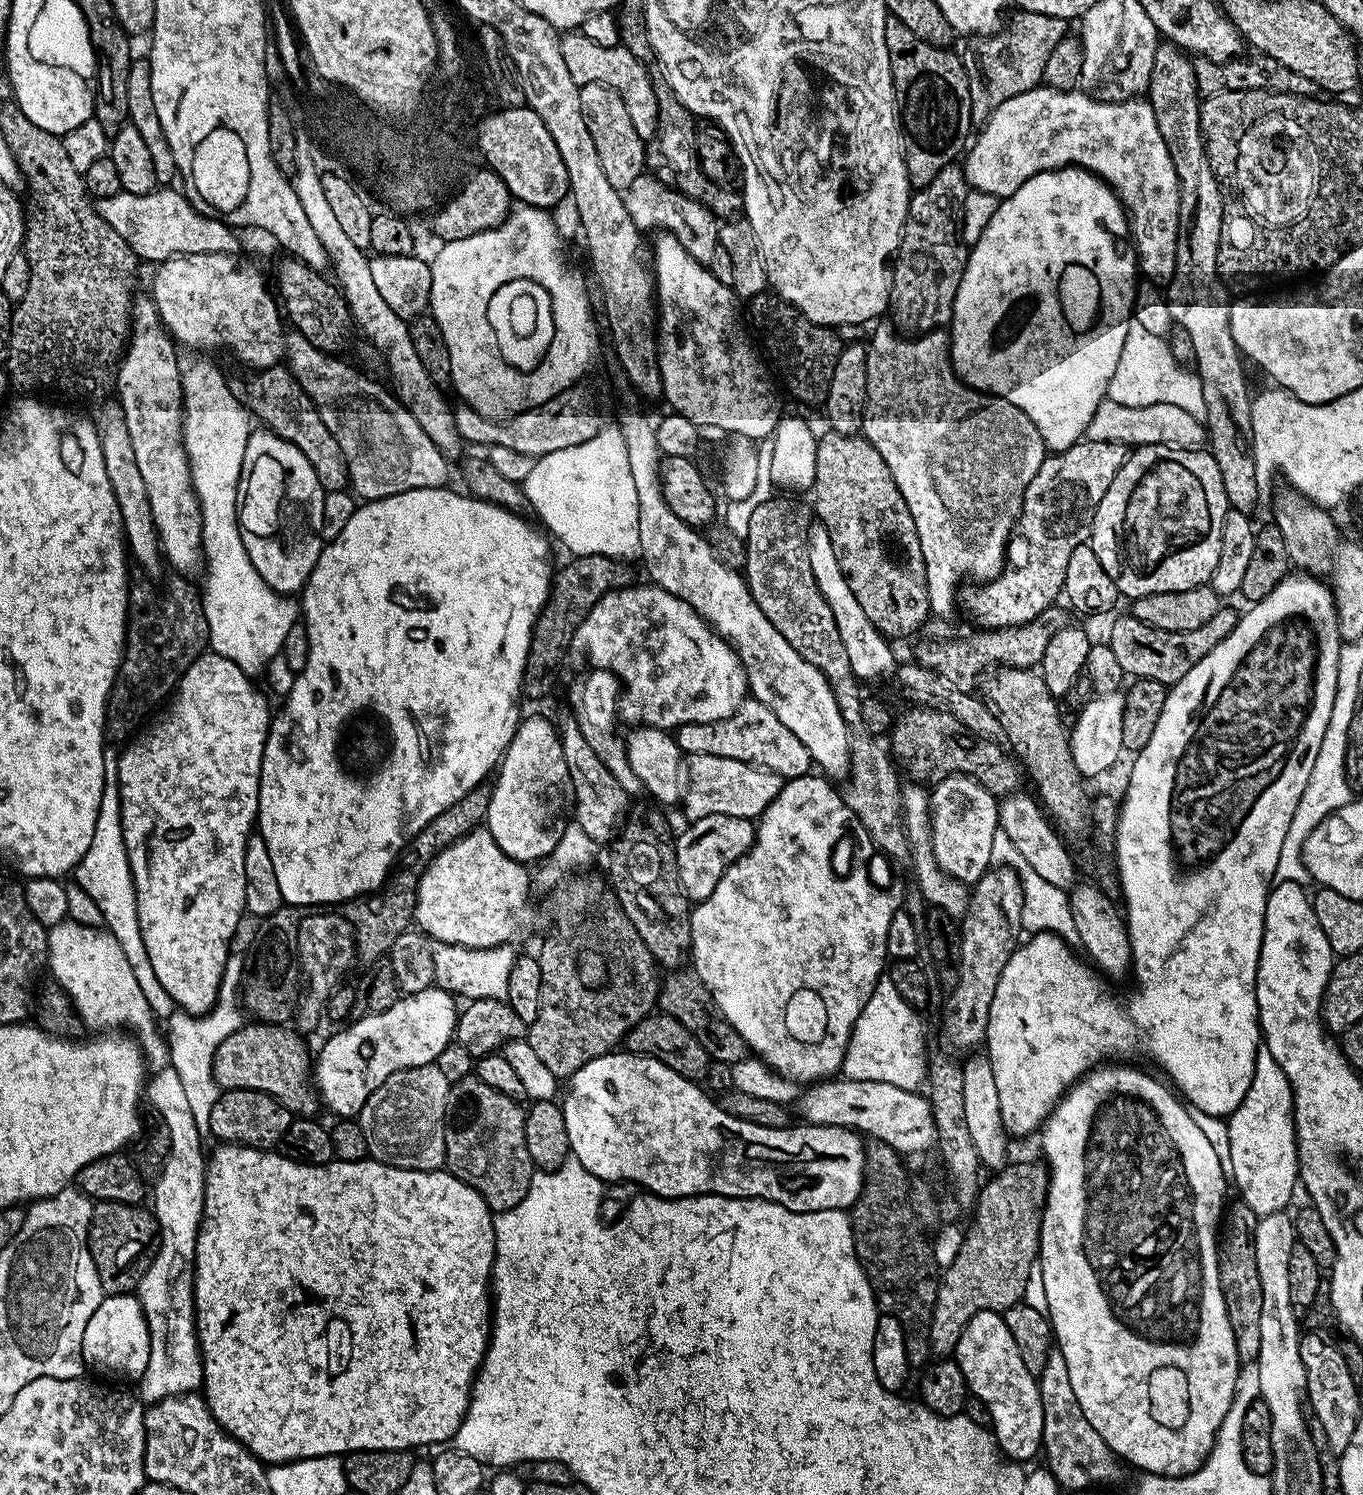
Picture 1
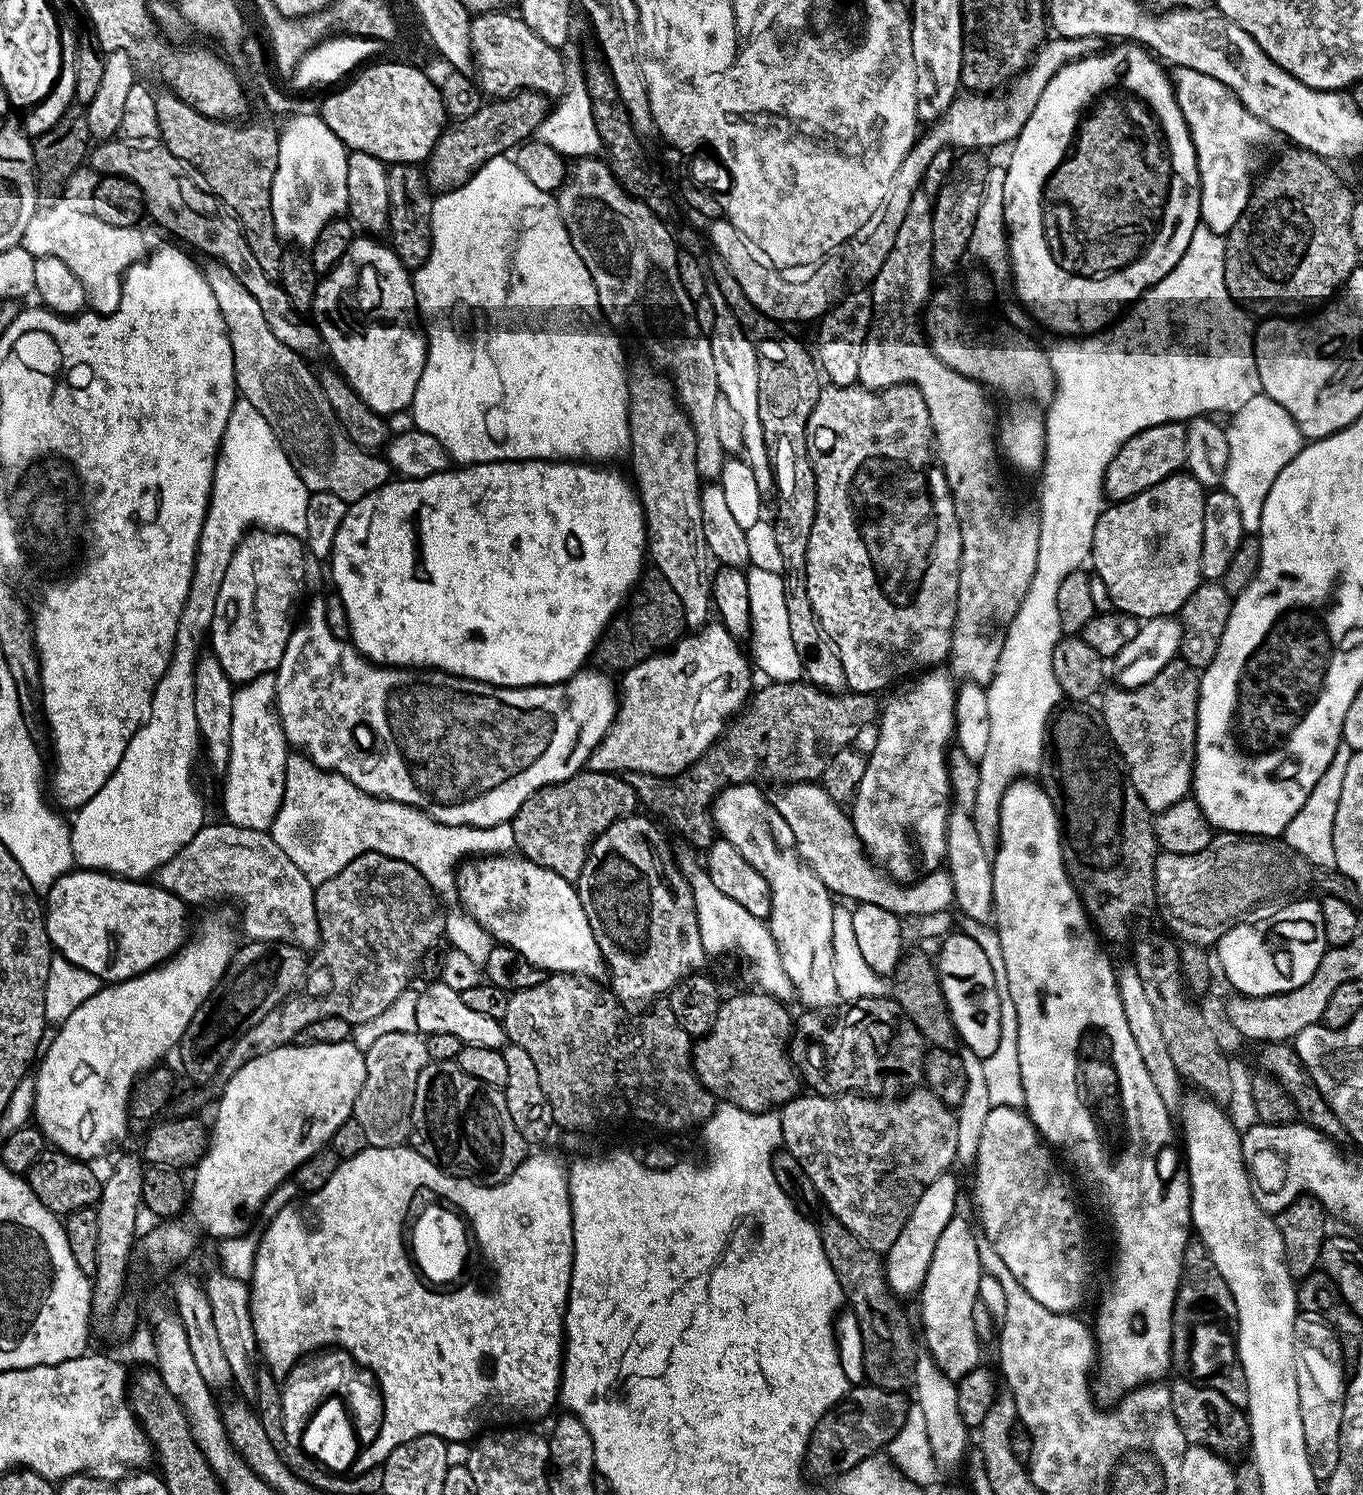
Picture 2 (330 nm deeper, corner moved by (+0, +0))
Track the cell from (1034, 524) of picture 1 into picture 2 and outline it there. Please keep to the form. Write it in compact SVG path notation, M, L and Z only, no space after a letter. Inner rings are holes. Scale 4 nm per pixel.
M1183 423L1150 426L1130 438L1104 471L1103 495L1109 501L1129 500L1150 486L1177 475L1186 465L1186 427Z

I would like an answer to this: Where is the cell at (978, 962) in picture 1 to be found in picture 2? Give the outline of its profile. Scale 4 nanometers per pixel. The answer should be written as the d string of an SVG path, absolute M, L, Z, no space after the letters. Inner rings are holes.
M917 1086L899 1098L877 1098L867 1094L845 1094L843 1096L801 1094L783 1105L778 1115L782 1126L780 1139L783 1147L802 1166L802 1170L810 1174L810 1182L814 1182L814 1190L820 1195L823 1207L825 1209L828 1207L827 1215L842 1226L846 1226L846 1230L850 1230L850 1234L854 1234L854 1238L862 1241L867 1248L881 1254L888 1253L890 1246L894 1246L894 1241L898 1239L898 1234L902 1234L902 1226L906 1226L906 1218L910 1218L910 1210L914 1210L914 1202L922 1198L922 1190L926 1190L926 1186L930 1186L934 1178L945 1175L951 1169L948 1168L951 1164L957 1163L958 1122L956 1113L949 1105L943 1104L926 1086Z

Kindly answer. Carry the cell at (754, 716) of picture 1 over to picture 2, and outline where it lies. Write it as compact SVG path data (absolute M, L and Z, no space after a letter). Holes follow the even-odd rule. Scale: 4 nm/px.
M709 622L703 628L681 636L671 648L657 652L627 669L623 673L624 685L621 683L618 688L616 720L590 754L587 771L617 774L645 772L667 777L686 771L711 744L723 736L724 729L750 699L753 669L736 644L739 644L737 637L731 636L723 624Z

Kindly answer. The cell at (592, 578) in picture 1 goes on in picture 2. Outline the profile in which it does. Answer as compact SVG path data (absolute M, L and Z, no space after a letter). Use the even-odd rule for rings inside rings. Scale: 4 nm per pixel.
M648 570L641 575L626 603L604 629L600 641L592 649L590 660L600 670L627 670L657 652L671 648L685 632L682 601L678 599L674 586L666 582L661 572Z

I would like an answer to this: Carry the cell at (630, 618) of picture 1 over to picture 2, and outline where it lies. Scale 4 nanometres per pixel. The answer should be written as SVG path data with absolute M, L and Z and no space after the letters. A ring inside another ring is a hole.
M317 598L308 608L304 621L293 627L290 638L286 642L286 650L282 654L282 662L275 670L276 678L276 715L280 718L280 725L284 737L288 739L293 749L302 750L303 755L313 760L317 766L328 772L344 775L359 790L366 794L390 799L394 802L406 803L420 808L430 819L444 824L468 824L471 827L490 827L496 823L511 821L516 812L539 788L548 784L557 784L570 778L587 765L590 754L602 742L602 738L610 730L616 720L618 707L618 688L607 671L581 670L576 675L564 680L561 684L541 684L535 688L499 688L486 682L478 682L470 678L455 676L449 672L437 672L434 668L394 668L383 664L374 664L361 656L356 647L348 640L339 640L330 630L326 622L326 606L323 599ZM359 724L365 724L372 731L372 749L356 756L356 748L352 745L352 735Z

